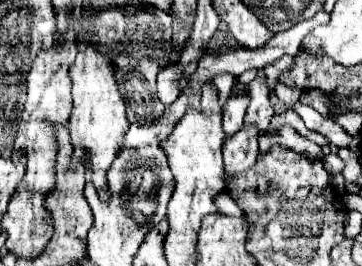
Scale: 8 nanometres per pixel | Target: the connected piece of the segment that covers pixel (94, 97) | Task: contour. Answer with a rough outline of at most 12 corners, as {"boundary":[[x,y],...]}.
{"boundary":[[82,44],[72,78],[72,166],[106,172],[130,126],[114,66]]}

